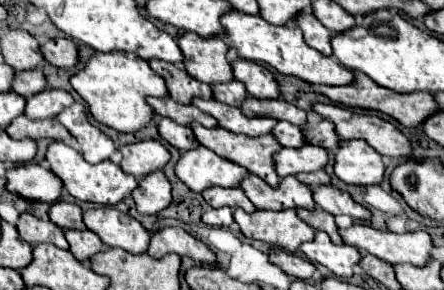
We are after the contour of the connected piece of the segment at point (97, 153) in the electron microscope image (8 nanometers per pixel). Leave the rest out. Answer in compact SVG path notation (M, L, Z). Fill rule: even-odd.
M75 103L69 109L63 109L57 115L57 121L79 141L85 161L101 163L117 151L117 145L95 125L89 123L89 115L81 103Z

